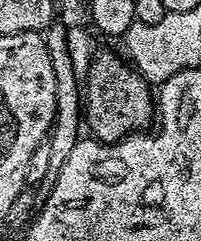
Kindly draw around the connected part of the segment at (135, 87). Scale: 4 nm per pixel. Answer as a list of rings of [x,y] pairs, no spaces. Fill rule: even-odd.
[[[96,52],[85,74],[85,125],[91,128],[94,140],[104,143],[122,141],[132,131],[146,130],[157,113],[152,86],[122,59],[115,53]]]

